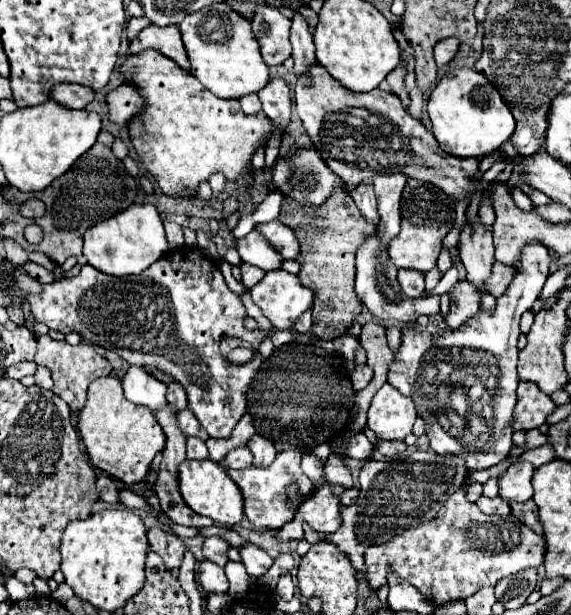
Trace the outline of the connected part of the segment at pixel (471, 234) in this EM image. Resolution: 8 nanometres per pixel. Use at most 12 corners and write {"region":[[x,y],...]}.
{"region":[[480,221],[458,241],[466,279],[480,291],[480,309],[494,311],[492,233]]}

